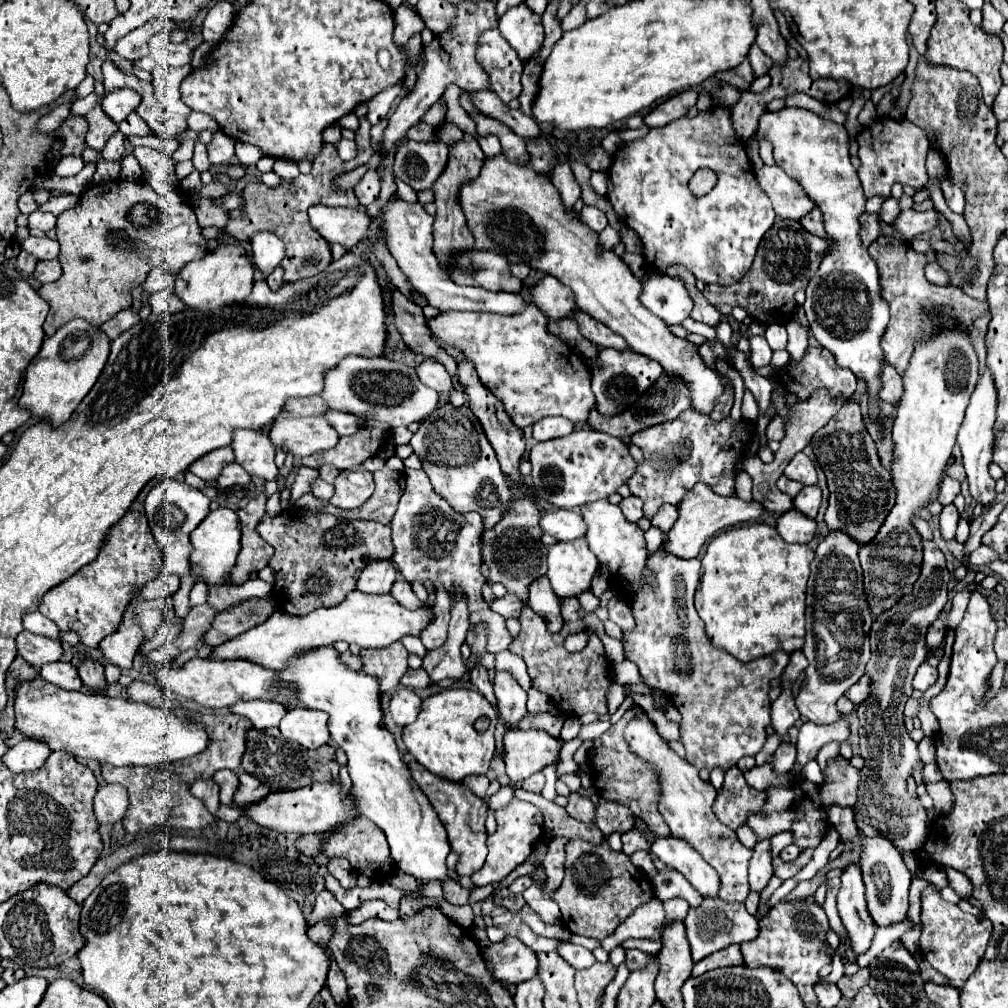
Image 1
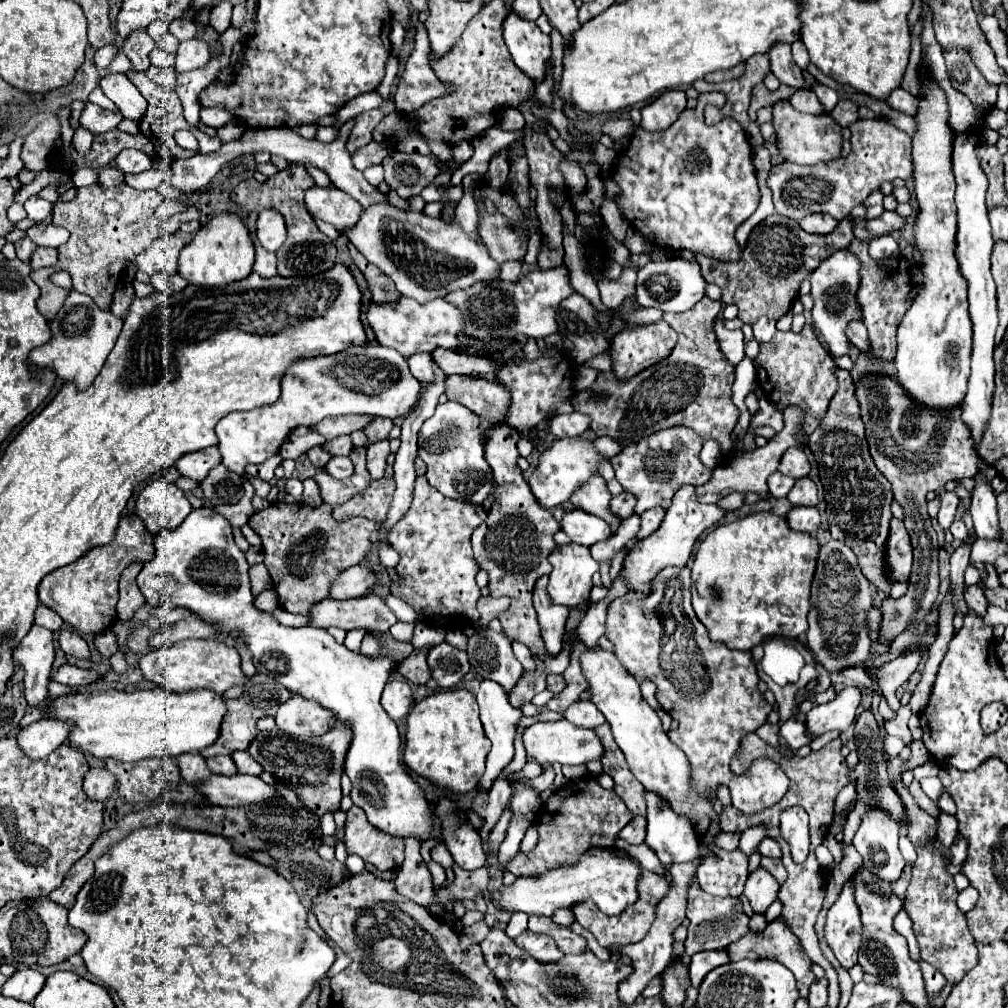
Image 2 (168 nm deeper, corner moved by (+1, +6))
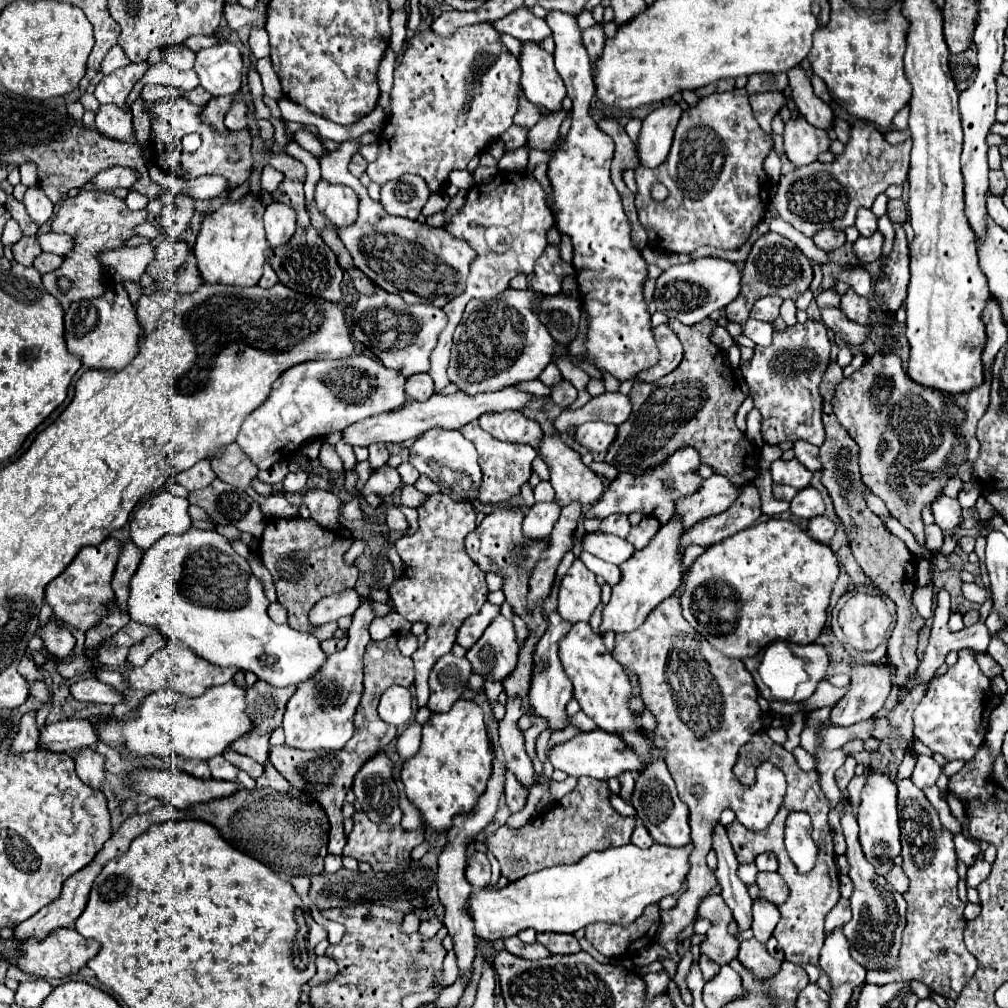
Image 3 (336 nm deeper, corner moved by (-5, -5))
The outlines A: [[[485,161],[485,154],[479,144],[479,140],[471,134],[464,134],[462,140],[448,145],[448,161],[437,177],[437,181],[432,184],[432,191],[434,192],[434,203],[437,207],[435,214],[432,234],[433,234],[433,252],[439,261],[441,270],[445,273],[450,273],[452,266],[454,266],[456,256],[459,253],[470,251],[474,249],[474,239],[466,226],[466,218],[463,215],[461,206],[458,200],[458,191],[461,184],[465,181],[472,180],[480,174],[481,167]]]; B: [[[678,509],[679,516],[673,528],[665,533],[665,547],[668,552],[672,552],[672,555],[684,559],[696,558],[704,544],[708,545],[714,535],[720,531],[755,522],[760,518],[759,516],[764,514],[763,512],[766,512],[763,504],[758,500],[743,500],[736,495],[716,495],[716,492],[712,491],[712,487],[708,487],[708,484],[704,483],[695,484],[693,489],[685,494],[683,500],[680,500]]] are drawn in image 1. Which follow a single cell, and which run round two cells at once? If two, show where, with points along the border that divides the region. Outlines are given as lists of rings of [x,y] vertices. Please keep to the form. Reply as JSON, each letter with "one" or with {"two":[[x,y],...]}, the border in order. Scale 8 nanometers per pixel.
{"A":"one","B":"one"}

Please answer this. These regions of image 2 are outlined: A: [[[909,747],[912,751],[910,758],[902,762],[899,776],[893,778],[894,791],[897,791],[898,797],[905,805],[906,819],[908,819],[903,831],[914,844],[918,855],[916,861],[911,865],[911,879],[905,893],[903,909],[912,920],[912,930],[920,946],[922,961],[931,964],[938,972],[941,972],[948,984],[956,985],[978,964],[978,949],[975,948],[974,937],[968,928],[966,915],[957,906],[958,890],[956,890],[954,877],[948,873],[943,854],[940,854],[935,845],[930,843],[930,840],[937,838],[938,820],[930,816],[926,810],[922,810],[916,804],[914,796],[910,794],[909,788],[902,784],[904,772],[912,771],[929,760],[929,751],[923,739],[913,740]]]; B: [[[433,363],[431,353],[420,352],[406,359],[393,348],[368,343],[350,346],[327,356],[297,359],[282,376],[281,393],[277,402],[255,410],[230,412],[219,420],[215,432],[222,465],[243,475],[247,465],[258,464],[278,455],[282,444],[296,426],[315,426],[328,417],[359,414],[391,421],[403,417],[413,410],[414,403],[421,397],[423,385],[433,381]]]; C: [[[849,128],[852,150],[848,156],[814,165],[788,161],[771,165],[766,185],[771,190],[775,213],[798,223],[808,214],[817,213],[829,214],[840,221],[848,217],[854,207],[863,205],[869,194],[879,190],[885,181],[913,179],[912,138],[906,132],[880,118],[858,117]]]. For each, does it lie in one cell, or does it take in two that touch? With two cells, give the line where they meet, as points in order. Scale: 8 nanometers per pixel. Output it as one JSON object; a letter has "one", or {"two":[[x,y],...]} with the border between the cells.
{"A":"one","B":{"two":[[407,359],[406,363],[409,371],[422,385]]},"C":"one"}

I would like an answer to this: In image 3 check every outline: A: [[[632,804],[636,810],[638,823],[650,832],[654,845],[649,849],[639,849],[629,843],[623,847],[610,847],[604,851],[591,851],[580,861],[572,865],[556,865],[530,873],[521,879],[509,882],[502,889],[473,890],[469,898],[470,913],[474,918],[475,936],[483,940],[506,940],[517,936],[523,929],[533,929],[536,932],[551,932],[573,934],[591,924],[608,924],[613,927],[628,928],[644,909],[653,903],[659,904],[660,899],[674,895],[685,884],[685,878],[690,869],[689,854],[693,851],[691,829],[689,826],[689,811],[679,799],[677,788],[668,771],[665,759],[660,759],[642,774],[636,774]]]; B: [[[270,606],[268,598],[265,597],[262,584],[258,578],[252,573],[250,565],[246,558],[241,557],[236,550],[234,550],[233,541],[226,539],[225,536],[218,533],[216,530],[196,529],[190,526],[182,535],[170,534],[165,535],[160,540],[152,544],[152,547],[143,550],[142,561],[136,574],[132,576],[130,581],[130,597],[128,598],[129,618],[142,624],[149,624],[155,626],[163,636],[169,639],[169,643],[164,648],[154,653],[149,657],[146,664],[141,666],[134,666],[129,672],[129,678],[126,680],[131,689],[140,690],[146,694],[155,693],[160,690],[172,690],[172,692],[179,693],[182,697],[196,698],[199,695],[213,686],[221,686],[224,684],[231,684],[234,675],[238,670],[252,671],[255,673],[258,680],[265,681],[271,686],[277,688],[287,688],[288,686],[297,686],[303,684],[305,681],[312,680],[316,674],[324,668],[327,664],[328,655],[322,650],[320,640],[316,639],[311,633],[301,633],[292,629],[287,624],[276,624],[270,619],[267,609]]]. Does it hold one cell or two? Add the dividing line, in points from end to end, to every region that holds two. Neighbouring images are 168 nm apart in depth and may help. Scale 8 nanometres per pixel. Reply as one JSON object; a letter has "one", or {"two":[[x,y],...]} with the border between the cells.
{"A":{"two":[[654,842],[673,847],[685,847],[691,844]]},"B":{"two":[[169,642],[172,641],[188,646],[214,664],[236,666],[239,669]]}}

